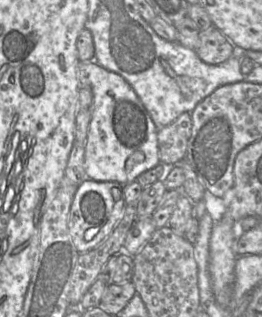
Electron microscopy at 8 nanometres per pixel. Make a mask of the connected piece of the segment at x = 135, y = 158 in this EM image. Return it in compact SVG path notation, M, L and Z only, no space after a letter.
M95 61L79 63L78 80L80 86L88 86L93 93L93 112L85 144L88 179L118 182L121 185L137 181L139 175L160 163L158 128L150 114L121 75Z

